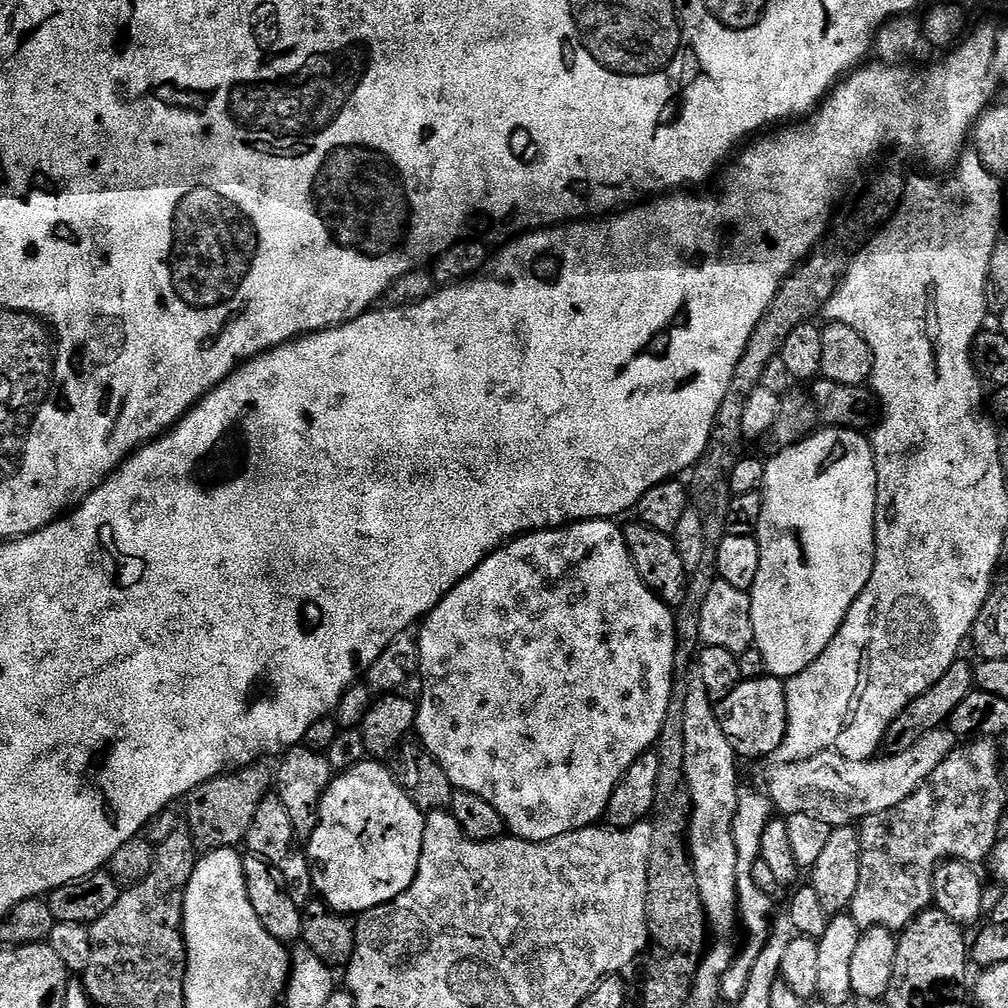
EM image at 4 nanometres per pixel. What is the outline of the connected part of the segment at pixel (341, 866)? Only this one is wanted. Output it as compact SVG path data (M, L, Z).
M366 758L358 766L333 775L320 799L318 826L306 840L313 889L323 903L341 914L359 914L389 904L412 885L418 874L425 813L414 806L414 802L410 802L395 776L380 764L383 763Z

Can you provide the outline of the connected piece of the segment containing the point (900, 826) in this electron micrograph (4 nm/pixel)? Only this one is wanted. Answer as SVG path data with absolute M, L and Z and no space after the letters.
M976 738L971 742L961 743L946 758L946 762L942 762L942 766L938 766L938 770L934 770L934 774L930 774L927 780L921 784L917 792L912 792L906 798L906 802L902 802L898 807L886 810L882 814L874 814L867 816L859 825L860 833L860 869L858 870L858 890L854 890L854 898L852 899L852 907L850 914L854 918L856 925L861 928L890 928L893 930L903 930L908 927L910 921L918 915L919 912L925 911L933 903L932 898L932 876L941 861L962 860L967 864L979 865L979 860L987 861L992 855L992 849L998 843L1000 832L1000 819L1004 816L1004 802L1006 796L1004 794L1004 780L1000 777L1000 752L995 748L993 741L988 738Z

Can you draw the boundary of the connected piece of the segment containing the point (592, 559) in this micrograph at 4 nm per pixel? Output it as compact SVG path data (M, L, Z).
M615 519L607 520L580 520L576 524L570 524L563 528L546 528L539 532L530 532L521 534L508 541L507 544L499 547L496 551L487 556L477 568L473 570L466 578L462 578L451 588L451 590L438 602L438 606L433 612L423 617L419 625L418 643L420 646L420 679L422 687L418 693L418 703L416 705L416 727L414 729L419 743L424 745L424 749L435 758L446 770L450 778L453 789L470 794L478 794L478 798L486 798L498 814L502 814L504 827L511 835L520 840L529 840L530 842L546 842L550 838L558 838L562 834L570 834L579 828L591 828L597 823L596 820L605 815L608 811L610 794L618 786L618 782L634 766L634 762L646 751L649 751L655 745L659 737L659 731L662 730L662 724L666 719L666 710L669 709L670 696L672 690L672 679L674 676L674 654L675 654L675 615L673 609L663 602L644 585L638 570L632 561L632 555L628 549L628 543L624 537L623 527Z

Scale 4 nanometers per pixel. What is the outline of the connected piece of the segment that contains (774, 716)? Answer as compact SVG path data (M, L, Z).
M765 674L753 680L741 680L737 688L730 690L730 694L726 694L726 698L719 700L715 705L715 710L718 726L722 726L722 734L726 734L726 738L732 743L732 748L736 751L737 757L744 759L745 756L748 760L760 760L763 756L775 757L776 752L786 738L786 730L788 729L788 689L785 681L779 676Z

